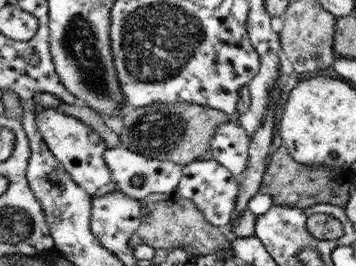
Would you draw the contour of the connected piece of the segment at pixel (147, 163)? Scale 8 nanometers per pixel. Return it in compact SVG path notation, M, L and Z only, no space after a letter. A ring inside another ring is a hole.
M121 145L105 149L103 158L105 158L111 176L118 185L118 191L135 200L141 200L153 193L174 192L183 178L184 166L178 165L173 161L160 161L159 158L143 157L143 155L139 155L139 153L135 153ZM134 176L140 176L145 179L142 189L134 189L132 187Z

